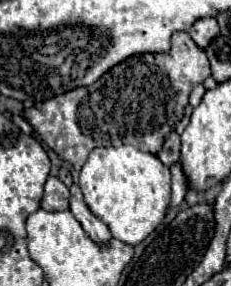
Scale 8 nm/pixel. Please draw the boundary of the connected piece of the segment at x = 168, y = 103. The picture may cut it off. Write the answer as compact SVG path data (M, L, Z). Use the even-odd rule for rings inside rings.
M175 32L171 42L173 44L167 54L131 56L113 66L113 74L105 72L95 86L75 88L27 108L23 114L25 120L61 160L73 166L73 170L79 170L89 152L101 144L133 144L145 152L157 154L169 132L183 118L191 88L211 76L205 52L197 48L187 32ZM163 72L169 82L163 82Z

